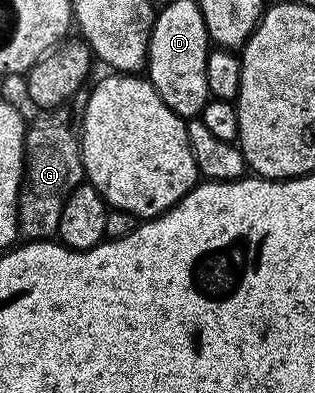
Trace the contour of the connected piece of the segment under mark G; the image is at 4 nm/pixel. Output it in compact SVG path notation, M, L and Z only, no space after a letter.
M87 90L74 93L62 105L41 110L36 120L27 124L24 133L24 183L20 186L18 221L20 233L28 241L48 241L60 230L62 209L70 193L85 182L80 141Z

